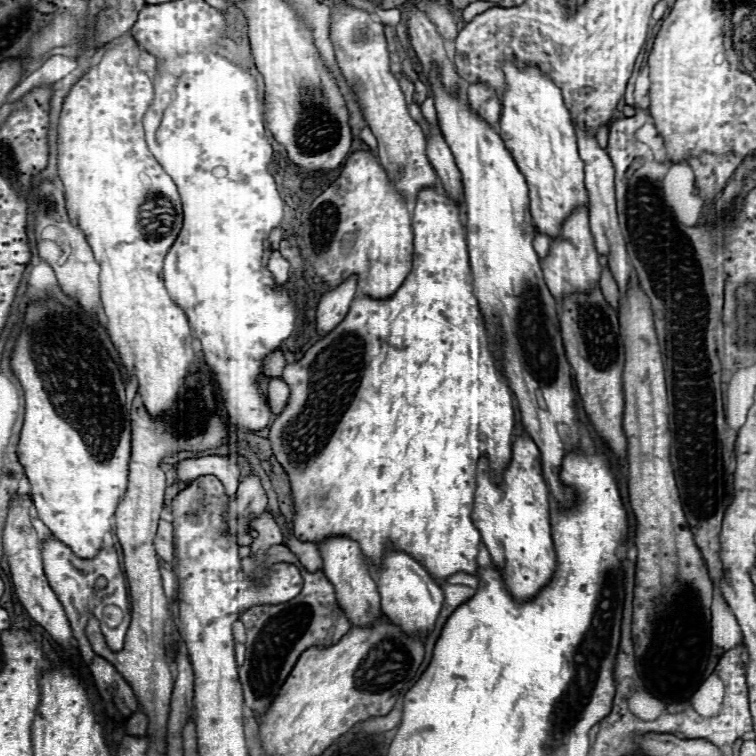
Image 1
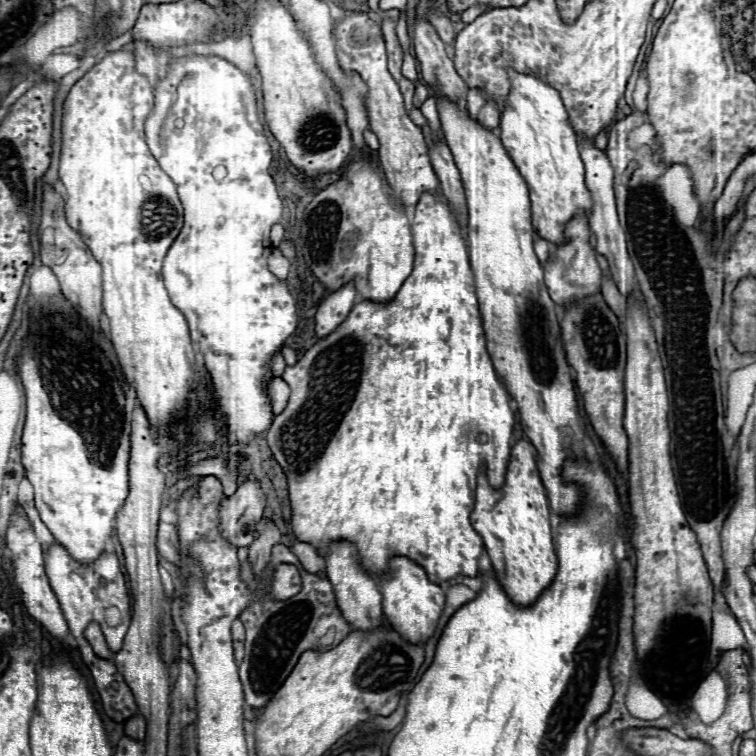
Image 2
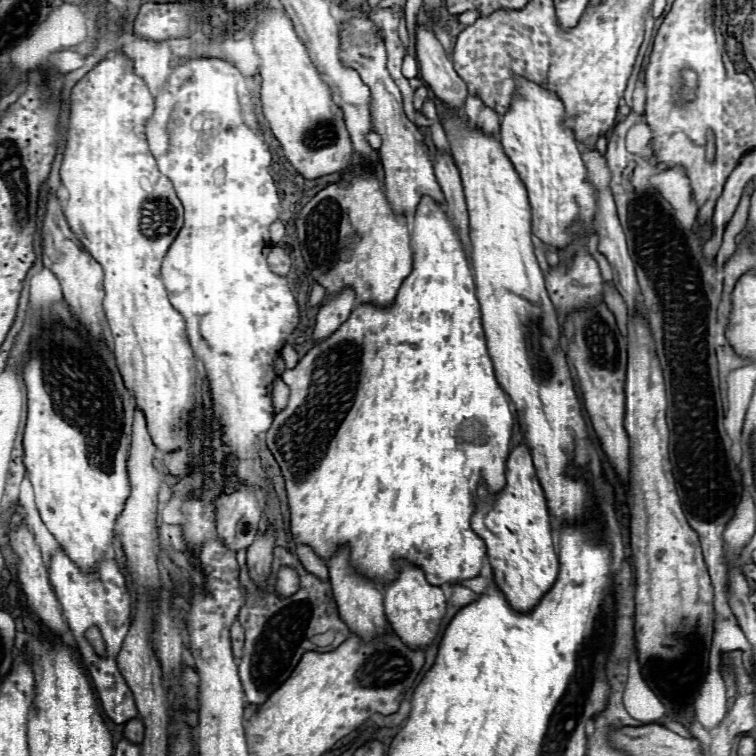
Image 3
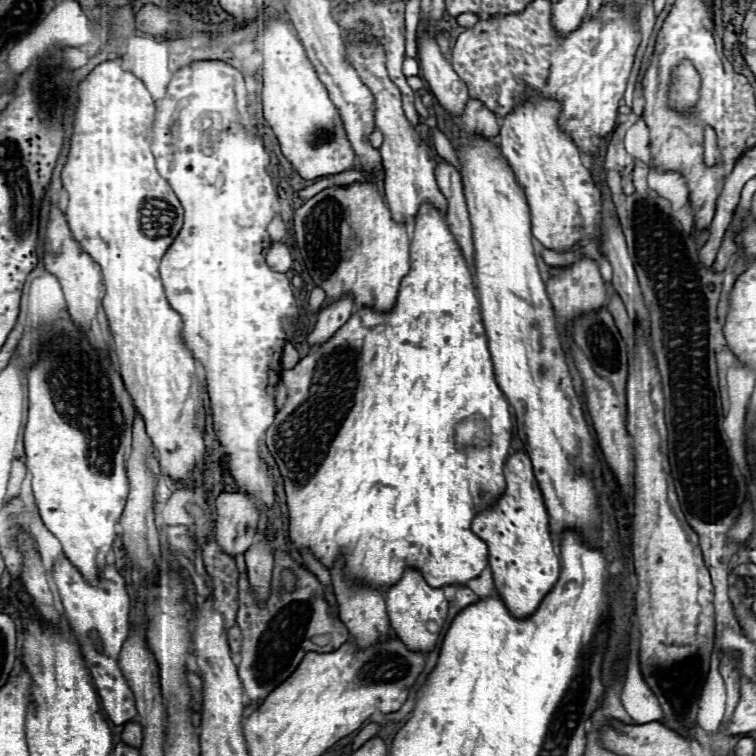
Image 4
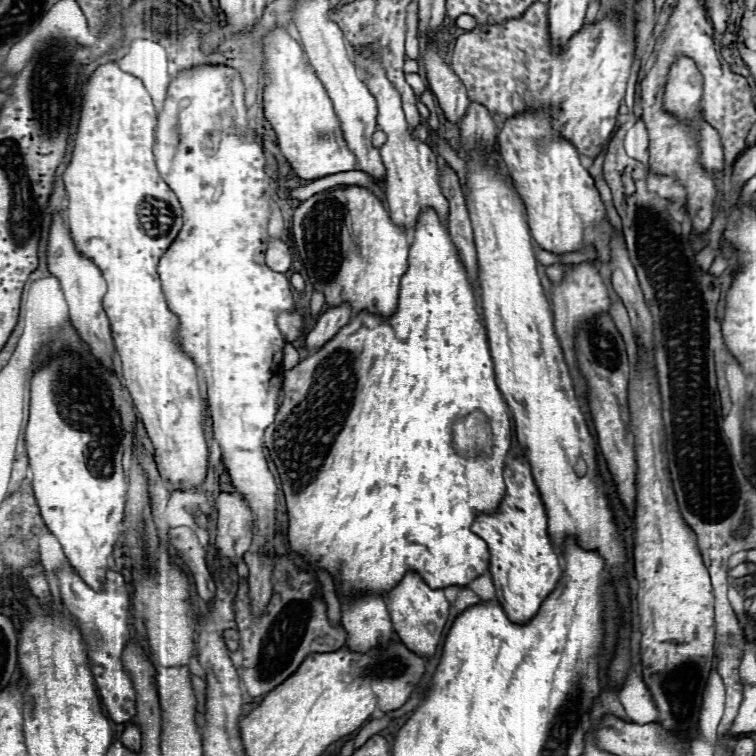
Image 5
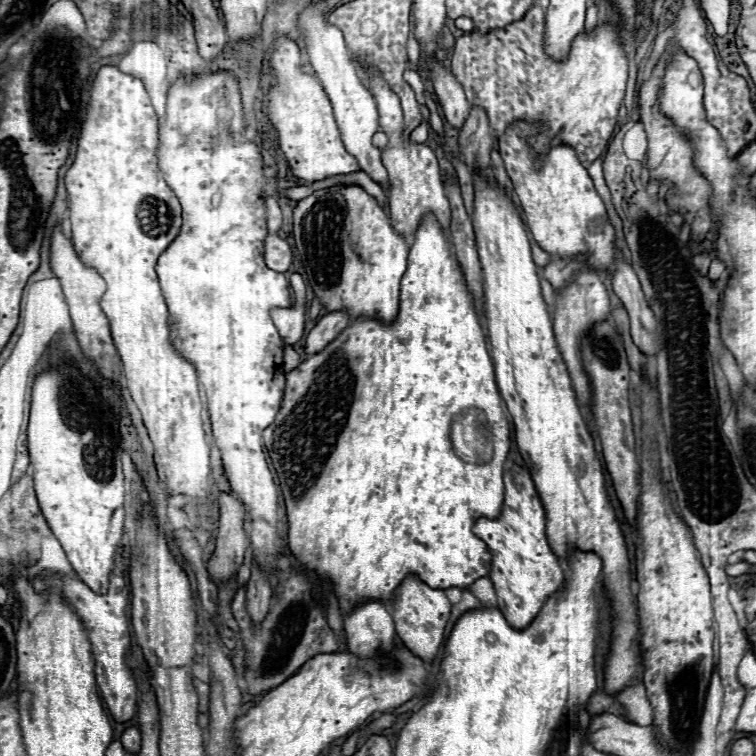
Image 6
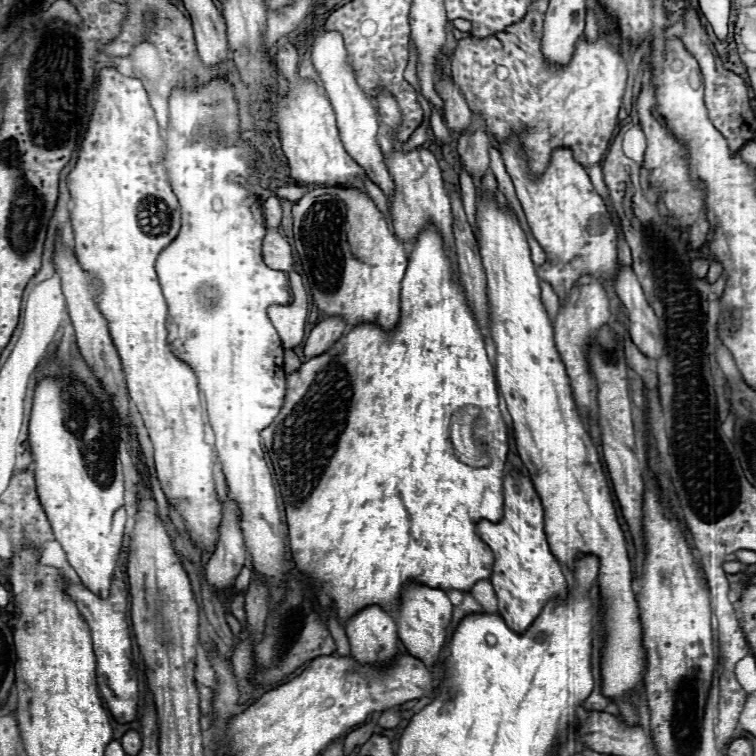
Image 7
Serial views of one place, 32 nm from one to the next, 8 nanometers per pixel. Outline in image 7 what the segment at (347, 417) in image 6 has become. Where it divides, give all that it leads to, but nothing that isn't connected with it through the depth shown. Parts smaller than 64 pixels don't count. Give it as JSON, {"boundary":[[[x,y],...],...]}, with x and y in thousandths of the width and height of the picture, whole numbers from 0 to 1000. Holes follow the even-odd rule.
{"boundary":[[[563,296],[563,307],[553,312],[548,320],[542,344],[540,344],[540,357],[532,368],[532,392],[529,392],[529,423],[519,437],[505,437],[495,426],[476,426],[468,434],[463,434],[460,442],[452,442],[429,468],[421,468],[410,476],[405,476],[392,492],[378,497],[378,526],[370,548],[362,553],[362,558],[347,569],[349,590],[360,606],[370,651],[376,656],[376,669],[378,669],[378,690],[384,701],[384,728],[389,735],[392,749],[410,765],[413,778],[418,780],[421,796],[434,815],[437,804],[444,804],[444,812],[450,823],[455,825],[468,810],[484,804],[487,799],[505,799],[513,810],[526,807],[526,794],[529,794],[529,778],[540,770],[556,770],[569,778],[582,778],[582,780],[608,780],[619,783],[632,767],[643,767],[651,759],[651,746],[653,746],[653,733],[646,728],[646,722],[635,714],[635,709],[627,704],[630,690],[643,685],[648,690],[659,690],[664,685],[667,657],[665,657],[665,631],[668,612],[673,595],[672,569],[664,556],[661,540],[659,540],[659,516],[656,516],[656,503],[653,503],[653,487],[646,476],[643,458],[640,458],[640,444],[632,434],[632,426],[619,405],[619,394],[614,389],[614,381],[608,376],[608,360],[603,357],[603,347],[590,339],[590,325],[585,323],[585,312],[574,307],[574,296]],[[624,550],[627,558],[627,577],[635,579],[651,611],[640,619],[627,619],[614,611],[608,611],[601,603],[598,595],[598,582],[595,582],[595,563],[601,556]]]}

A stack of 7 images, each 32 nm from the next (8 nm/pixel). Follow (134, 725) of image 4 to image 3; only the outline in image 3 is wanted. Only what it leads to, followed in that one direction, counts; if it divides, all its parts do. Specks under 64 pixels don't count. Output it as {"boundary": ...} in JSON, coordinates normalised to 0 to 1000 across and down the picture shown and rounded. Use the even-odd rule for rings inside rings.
{"boundary":[[[175,950],[175,952],[167,955],[164,976],[169,976],[177,984],[185,984],[188,981],[188,976],[190,976],[190,958],[188,958],[185,950]]]}

